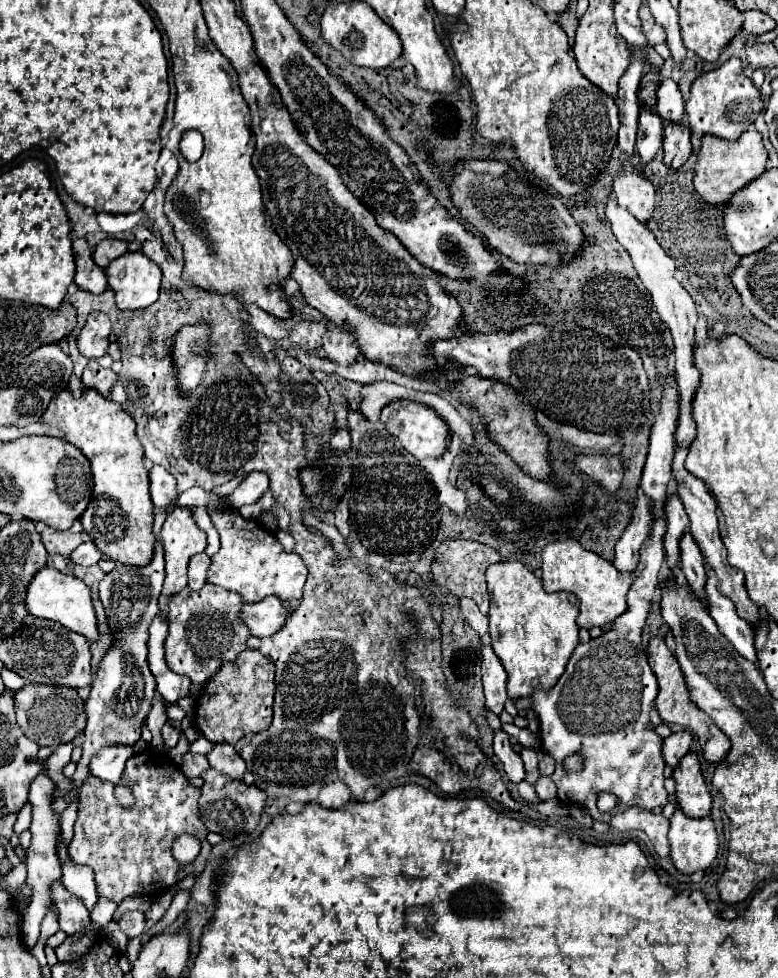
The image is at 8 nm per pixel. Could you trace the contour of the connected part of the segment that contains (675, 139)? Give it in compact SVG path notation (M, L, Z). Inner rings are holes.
M664 123L664 165L682 167L690 155L690 131L680 123Z

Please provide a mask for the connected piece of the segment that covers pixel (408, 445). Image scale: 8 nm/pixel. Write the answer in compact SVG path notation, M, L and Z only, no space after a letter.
M392 401L382 409L382 421L386 423L388 431L398 437L402 447L412 453L416 459L438 457L446 449L446 423L426 405L414 401Z

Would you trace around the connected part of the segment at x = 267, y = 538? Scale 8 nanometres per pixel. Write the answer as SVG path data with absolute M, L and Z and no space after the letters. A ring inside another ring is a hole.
M236 509L210 511L210 517L216 531L220 533L222 547L216 557L212 557L206 581L240 593L244 603L258 603L268 595L276 595L286 601L290 609L296 609L300 605L302 587L308 575L308 569L302 563L300 555L286 553L274 533L262 529L258 521L242 519Z

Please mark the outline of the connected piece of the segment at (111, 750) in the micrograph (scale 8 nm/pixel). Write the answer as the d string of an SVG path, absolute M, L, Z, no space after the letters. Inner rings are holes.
M120 745L120 747L102 747L94 759L90 761L90 773L100 777L102 781L118 783L120 775L124 771L124 763L134 753L132 745Z

